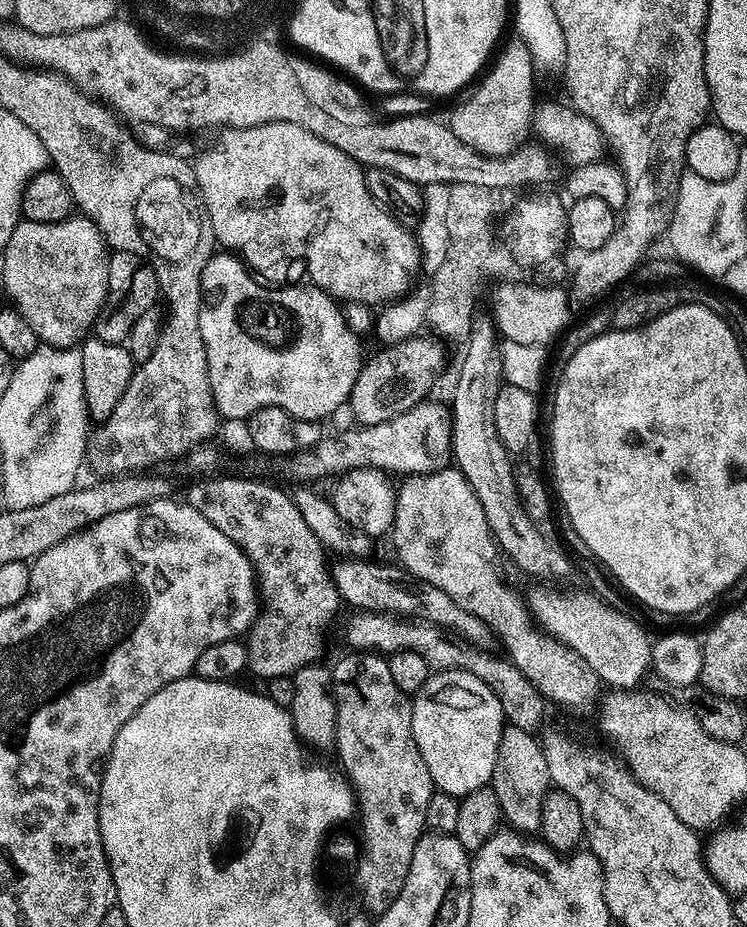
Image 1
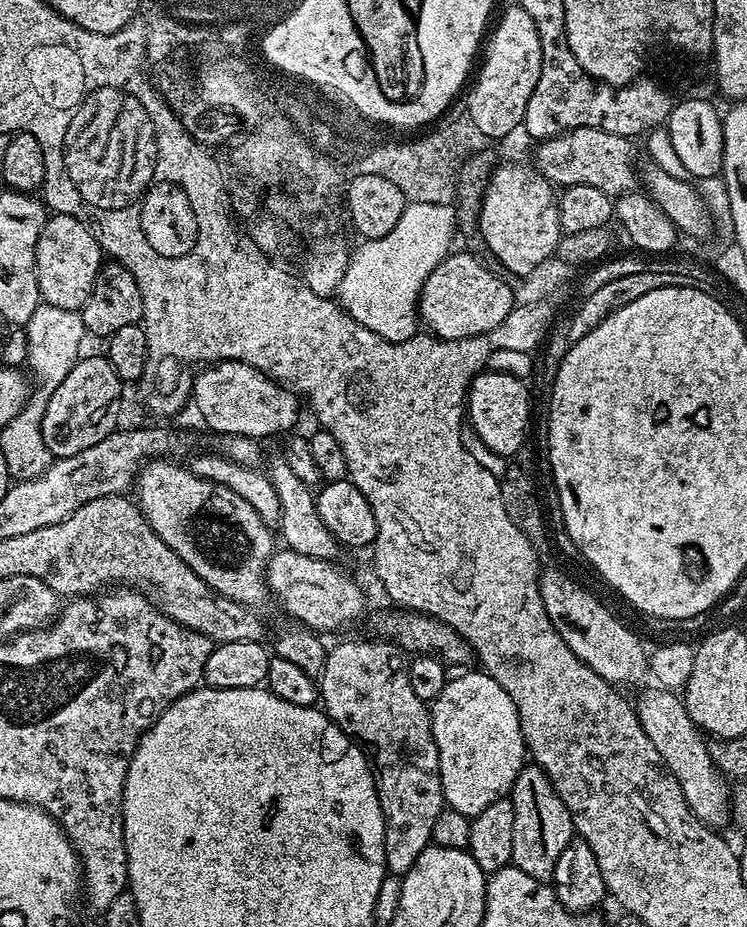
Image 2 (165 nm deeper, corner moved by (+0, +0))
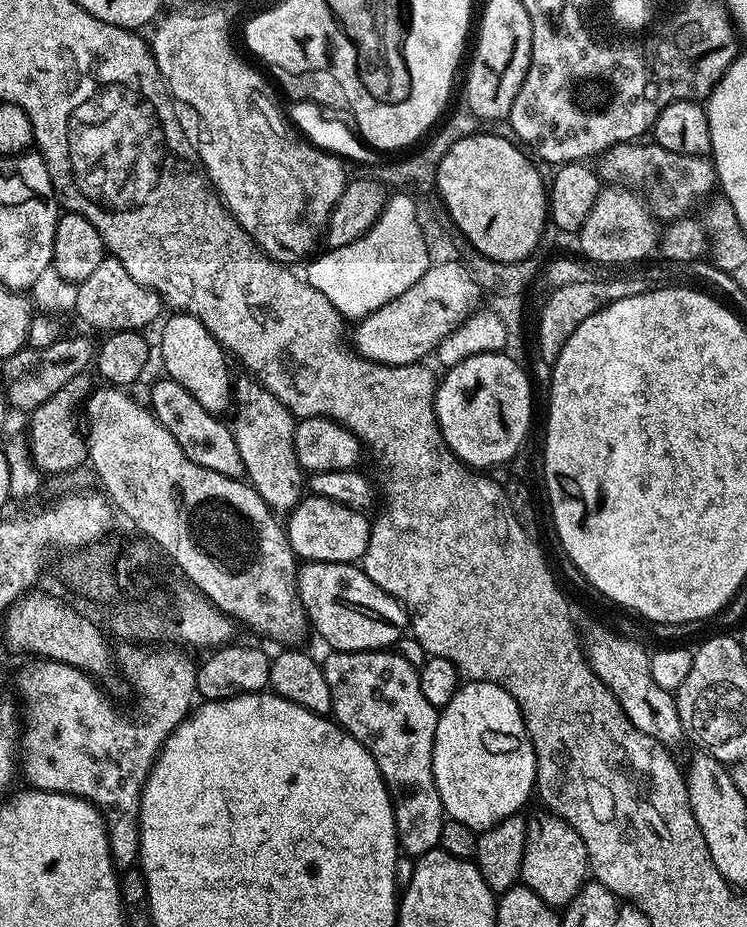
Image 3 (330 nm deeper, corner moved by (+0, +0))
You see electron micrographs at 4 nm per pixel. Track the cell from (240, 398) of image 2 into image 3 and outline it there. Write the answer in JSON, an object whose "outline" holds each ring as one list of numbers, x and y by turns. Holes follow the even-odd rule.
{"outline":[[172,314,168,321,165,319,159,325,160,328,160,360,164,363,167,379,178,382,190,394,194,394,194,398,198,398,198,402,202,402,202,406,207,412,213,414,224,414,229,411,230,399,233,397,234,390,230,385,230,376,228,380,228,366,224,362,226,357,225,349,220,347,220,343,210,334,210,330,206,330,206,326,202,326,202,322,198,322,187,314]]}

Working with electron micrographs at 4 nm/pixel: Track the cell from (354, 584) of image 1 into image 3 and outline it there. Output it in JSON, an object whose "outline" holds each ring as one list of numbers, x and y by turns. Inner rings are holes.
{"outline":[[243,375,234,380,236,417,230,420,230,427,244,463,244,476,273,513,287,514,300,503,306,492,306,473,300,467,293,448,298,420,259,380]]}

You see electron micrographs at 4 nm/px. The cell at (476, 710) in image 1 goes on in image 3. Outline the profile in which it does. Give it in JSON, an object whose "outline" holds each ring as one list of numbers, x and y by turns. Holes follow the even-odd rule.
{"outline":[[475,678,461,683,436,721,432,773,445,813,466,826,477,830,492,828,498,821,521,811,520,807,527,802,528,795,533,795,536,786,536,755,524,725,524,715,502,686]]}

